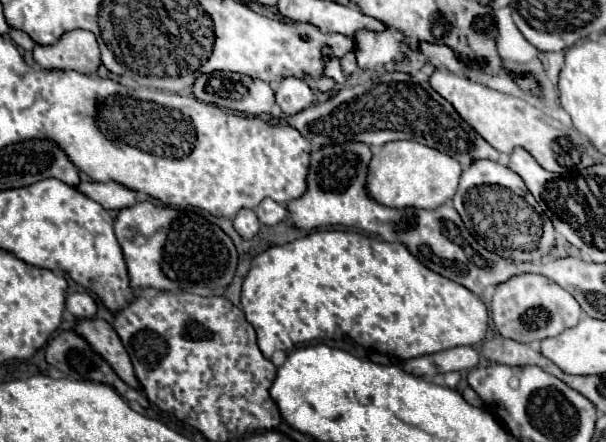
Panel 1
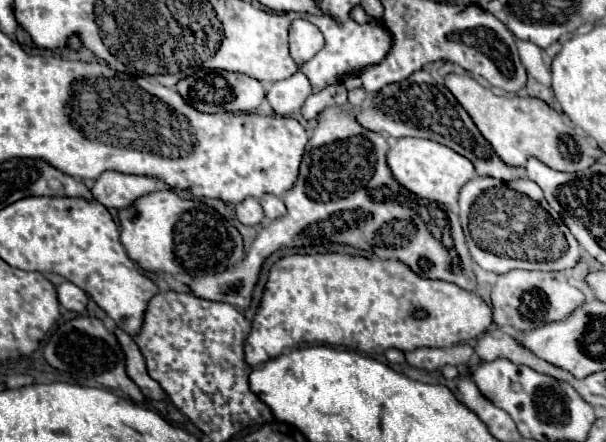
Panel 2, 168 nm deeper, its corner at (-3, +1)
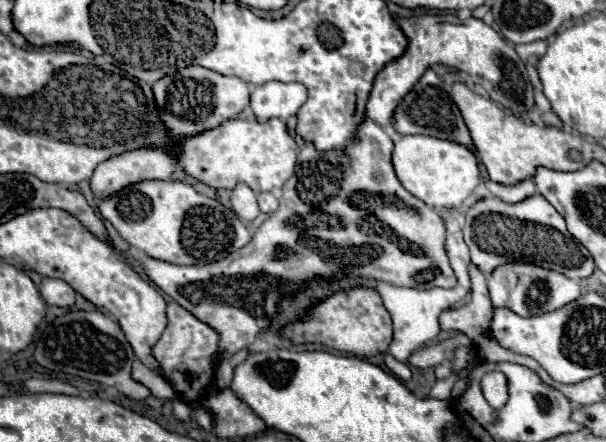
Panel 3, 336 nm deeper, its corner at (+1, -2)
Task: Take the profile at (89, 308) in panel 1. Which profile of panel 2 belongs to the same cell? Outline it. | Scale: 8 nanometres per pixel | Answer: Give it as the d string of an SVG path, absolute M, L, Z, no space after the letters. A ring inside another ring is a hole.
M64 282L58 286L58 300L66 310L78 312L78 314L82 314L88 306L88 296L84 294L84 290L74 286L72 282Z

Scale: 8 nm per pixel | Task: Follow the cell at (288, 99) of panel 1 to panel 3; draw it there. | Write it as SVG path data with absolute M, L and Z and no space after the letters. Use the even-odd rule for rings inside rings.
M268 81L254 87L250 95L250 107L258 121L268 121L272 117L288 119L306 101L306 89L300 83L280 83Z

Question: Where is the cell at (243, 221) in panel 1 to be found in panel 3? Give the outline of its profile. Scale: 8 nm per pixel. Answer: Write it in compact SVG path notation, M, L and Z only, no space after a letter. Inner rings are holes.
M238 183L232 189L232 209L240 215L242 221L254 221L256 215L260 213L258 203L256 203L256 193L246 185L246 183Z

